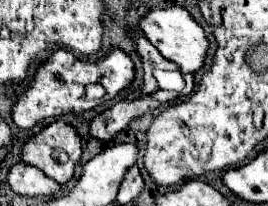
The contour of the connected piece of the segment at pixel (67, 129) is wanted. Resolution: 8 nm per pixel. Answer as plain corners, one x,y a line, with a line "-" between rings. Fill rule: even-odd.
57,120
23,146
21,160
43,170
51,180
67,184
73,178
75,166
81,162
81,156
83,156
83,140
79,132
71,124
-
55,150
63,150
67,154
65,164
57,162
51,156
51,152

